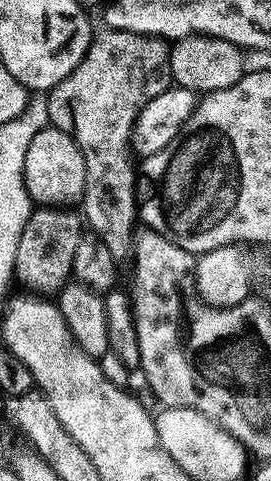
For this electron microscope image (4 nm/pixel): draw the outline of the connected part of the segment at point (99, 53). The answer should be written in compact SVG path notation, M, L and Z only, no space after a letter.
M110 28L103 32L93 36L82 63L78 63L62 83L47 90L48 123L51 128L66 131L66 135L78 143L78 151L82 151L86 163L83 220L87 228L89 225L92 228L89 230L106 243L113 259L124 263L132 256L132 227L138 221L138 169L130 152L132 128L142 107L170 88L170 45L162 37L147 37Z

